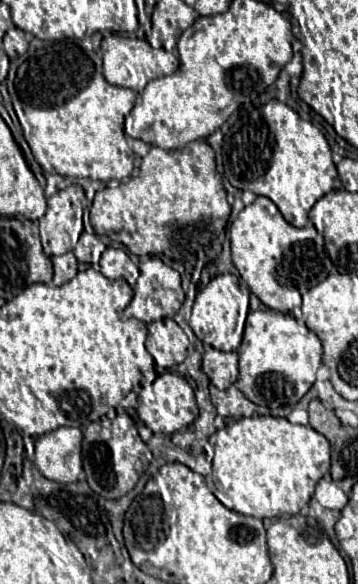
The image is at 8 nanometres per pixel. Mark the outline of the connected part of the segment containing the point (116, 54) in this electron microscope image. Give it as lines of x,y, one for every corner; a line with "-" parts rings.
152,25
152,33
148,37
148,41
139,38
120,37
119,34
110,31
104,31
102,35
104,36
100,48
102,52
103,75
106,77
106,81
112,83
112,85
128,87
128,89
140,93
146,87
148,81
166,77
166,75
170,75
170,73
174,73
178,69
177,41
174,51
168,52
164,51
164,49
157,49
164,48
164,45
162,45
162,33
154,25

